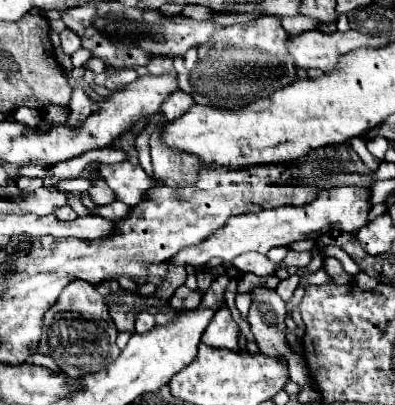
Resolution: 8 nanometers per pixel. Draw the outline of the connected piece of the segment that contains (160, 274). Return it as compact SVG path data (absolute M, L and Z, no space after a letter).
M343 186L343 188L327 188L319 190L317 198L305 206L279 206L271 210L259 210L257 214L241 214L229 218L229 222L215 230L207 242L201 242L201 246L189 246L181 250L169 264L165 266L149 266L149 276L155 280L165 278L167 268L171 264L179 266L205 266L211 258L221 258L225 262L231 262L243 252L259 252L267 254L271 248L287 246L297 240L313 240L317 236L327 234L333 228L343 228L345 232L355 232L369 224L369 210L371 210L371 190L369 188L357 188L357 186Z

